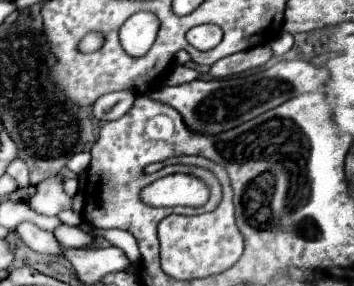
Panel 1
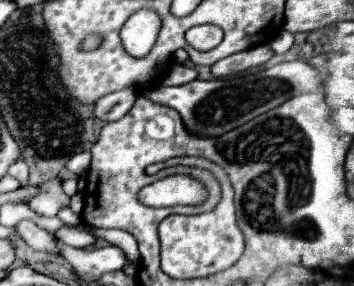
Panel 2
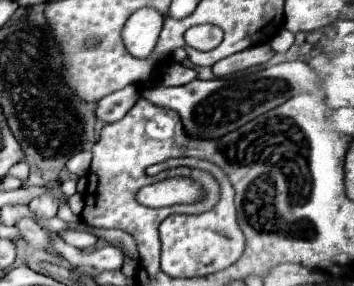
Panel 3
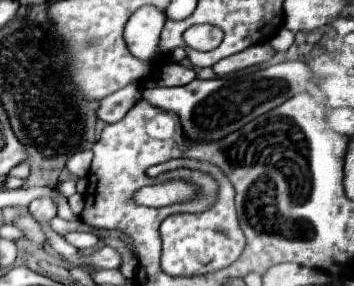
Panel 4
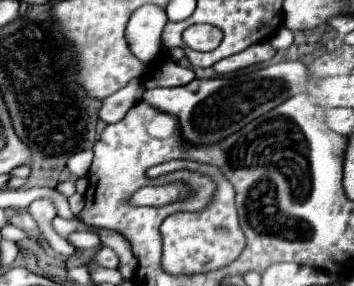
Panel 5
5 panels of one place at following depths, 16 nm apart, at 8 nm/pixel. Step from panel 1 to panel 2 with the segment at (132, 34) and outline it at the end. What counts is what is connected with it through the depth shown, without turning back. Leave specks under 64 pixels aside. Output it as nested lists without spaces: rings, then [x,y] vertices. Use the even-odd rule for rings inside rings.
[[[144,8],[138,14],[132,14],[122,28],[122,44],[126,52],[136,58],[148,56],[158,40],[160,28],[162,18],[154,10]]]

